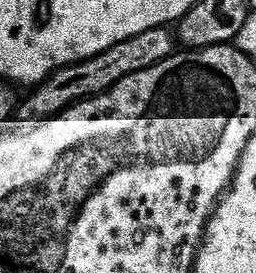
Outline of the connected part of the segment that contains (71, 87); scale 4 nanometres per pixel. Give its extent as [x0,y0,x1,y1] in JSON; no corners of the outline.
[25,25,175,120]

